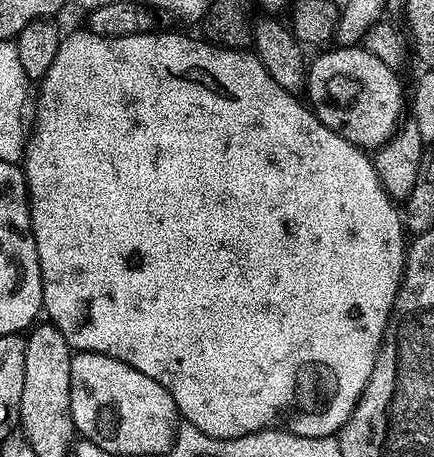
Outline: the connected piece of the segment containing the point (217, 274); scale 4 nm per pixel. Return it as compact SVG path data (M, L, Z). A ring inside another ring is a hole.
M82 30L82 32L73 32L70 36L68 33L62 39L51 66L39 81L41 89L37 92L37 113L33 116L33 124L31 120L31 131L28 133L23 153L25 186L29 189L29 226L33 229L33 241L41 271L43 286L41 302L44 315L48 323L54 324L60 330L70 349L78 352L102 352L139 370L139 374L147 374L147 378L155 378L155 382L159 382L159 386L163 386L163 390L171 394L180 419L203 430L203 434L211 438L234 440L252 432L263 432L266 428L284 430L307 438L333 436L340 431L346 418L353 412L356 400L361 396L366 380L370 377L373 360L377 356L377 347L404 271L407 236L403 231L401 212L398 205L382 190L374 174L372 159L362 149L347 142L347 138L323 126L320 118L313 113L312 107L304 103L301 105L294 93L283 90L283 86L279 86L279 82L275 82L275 78L267 74L263 62L259 62L257 55L249 50L222 48L221 45L212 43L208 39L200 39L192 40L191 37L180 36L177 32L160 32L160 30L140 32L130 36L100 36L95 32Z

